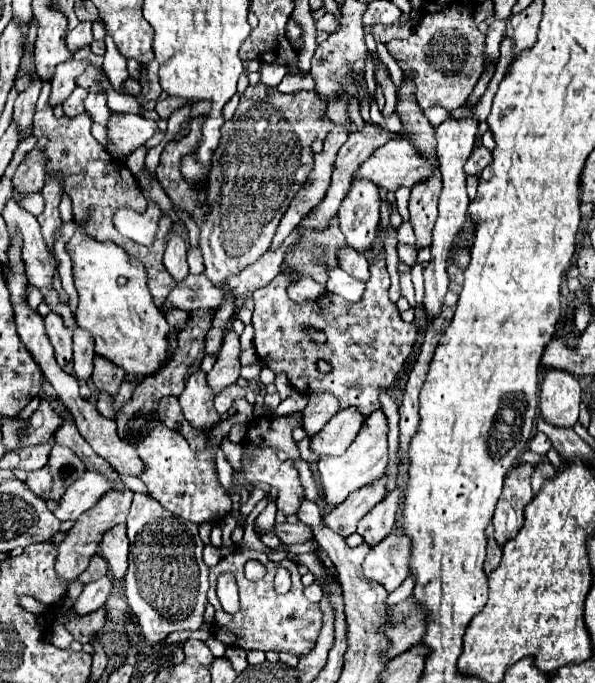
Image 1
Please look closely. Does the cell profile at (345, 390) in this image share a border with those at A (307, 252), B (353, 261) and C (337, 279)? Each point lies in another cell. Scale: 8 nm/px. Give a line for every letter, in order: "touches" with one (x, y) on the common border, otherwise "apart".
A: touches (290, 273)
B: touches (369, 273)
C: touches (347, 299)

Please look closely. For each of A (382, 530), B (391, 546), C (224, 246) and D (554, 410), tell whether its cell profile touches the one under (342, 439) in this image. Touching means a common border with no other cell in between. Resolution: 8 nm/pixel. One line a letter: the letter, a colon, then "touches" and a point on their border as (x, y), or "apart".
A: apart
B: apart
C: apart
D: apart

